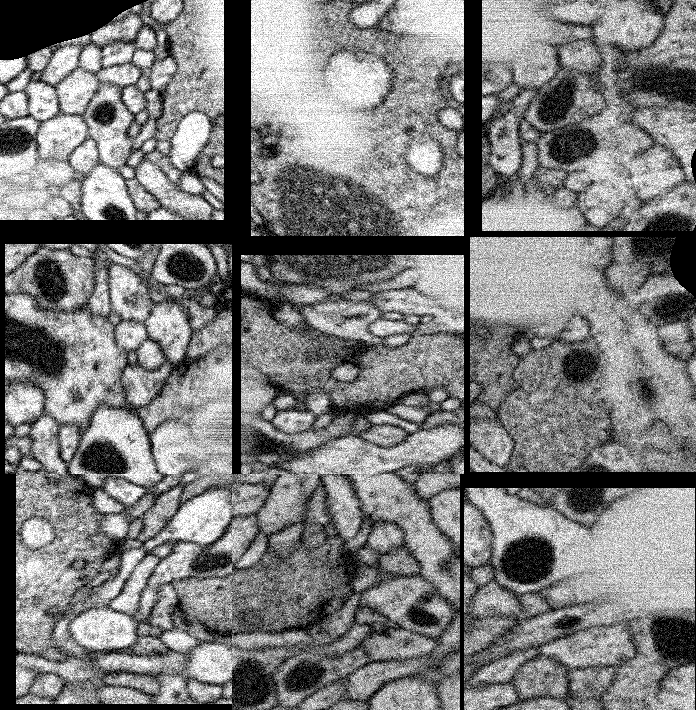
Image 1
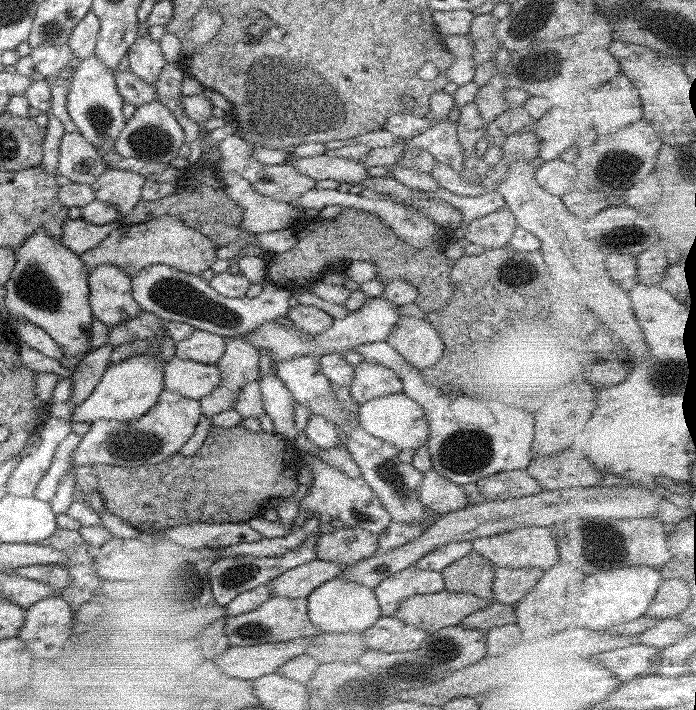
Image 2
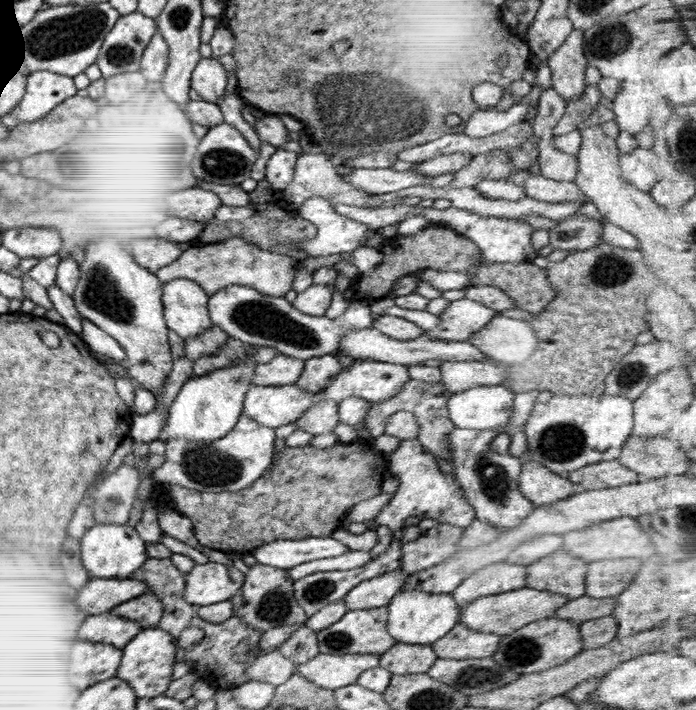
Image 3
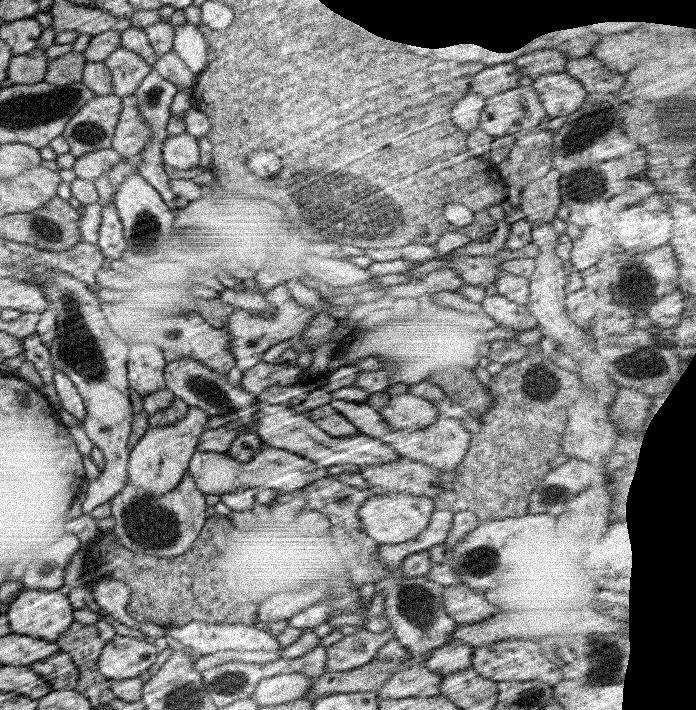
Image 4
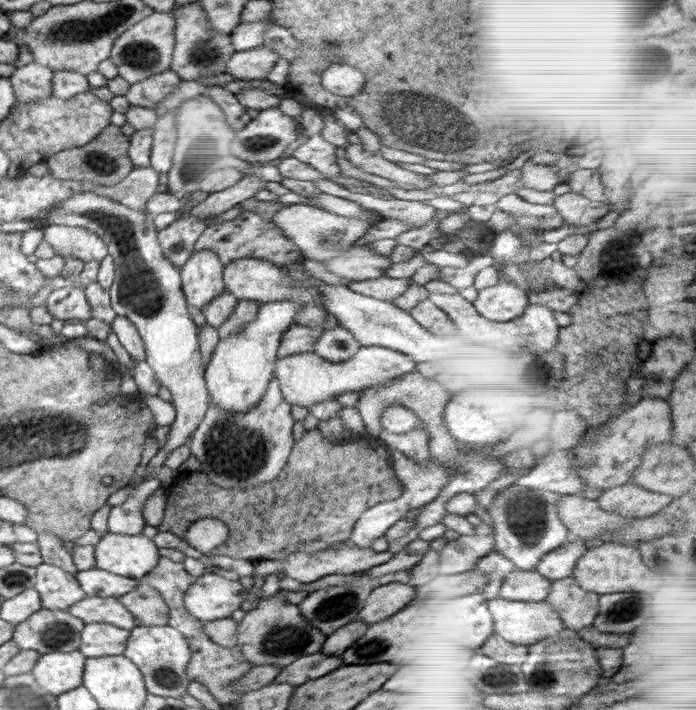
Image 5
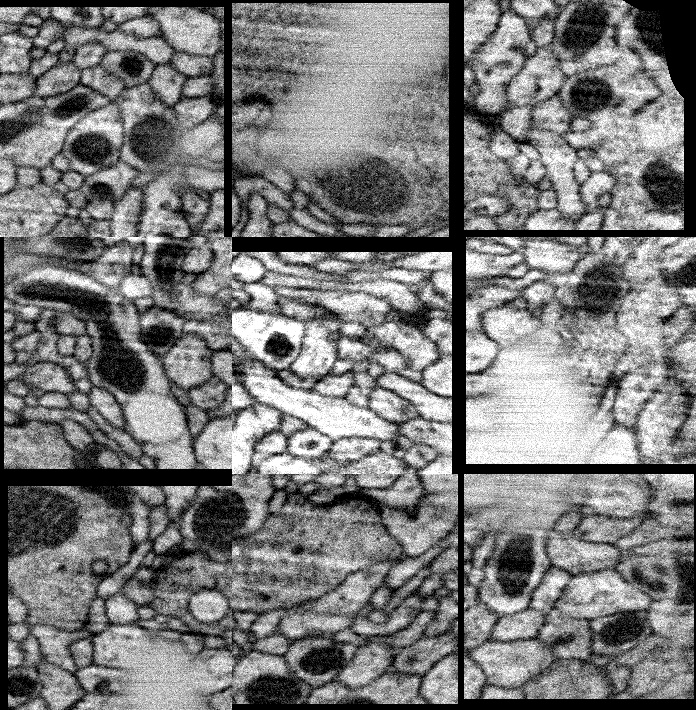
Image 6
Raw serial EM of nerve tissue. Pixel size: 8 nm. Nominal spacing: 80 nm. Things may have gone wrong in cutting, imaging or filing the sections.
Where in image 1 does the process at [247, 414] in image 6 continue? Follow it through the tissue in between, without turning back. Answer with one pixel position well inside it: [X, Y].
[203, 519]

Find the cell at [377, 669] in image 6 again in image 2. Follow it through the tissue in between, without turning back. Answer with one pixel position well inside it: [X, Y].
[301, 582]

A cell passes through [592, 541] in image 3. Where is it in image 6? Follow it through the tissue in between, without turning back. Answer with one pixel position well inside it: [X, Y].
[594, 595]

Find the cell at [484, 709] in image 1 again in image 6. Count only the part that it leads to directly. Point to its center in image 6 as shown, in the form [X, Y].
[523, 626]

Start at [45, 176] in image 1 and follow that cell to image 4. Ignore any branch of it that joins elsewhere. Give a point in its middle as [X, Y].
[89, 168]

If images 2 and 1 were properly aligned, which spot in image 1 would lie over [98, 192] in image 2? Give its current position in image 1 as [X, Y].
[150, 327]

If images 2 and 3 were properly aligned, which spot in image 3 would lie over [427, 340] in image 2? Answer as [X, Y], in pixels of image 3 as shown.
[519, 342]

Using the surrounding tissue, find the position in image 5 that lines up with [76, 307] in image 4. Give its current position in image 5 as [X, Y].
[132, 244]

